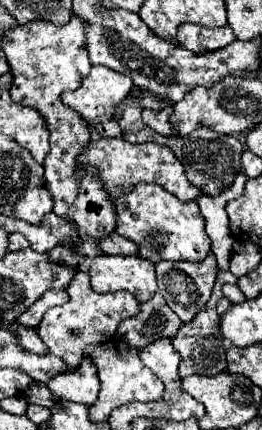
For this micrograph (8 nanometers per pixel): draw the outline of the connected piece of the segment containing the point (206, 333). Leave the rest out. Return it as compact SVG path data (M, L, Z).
M218 271L218 279L216 279L216 285L214 285L214 291L212 291L212 297L208 301L208 305L204 305L204 309L200 309L200 313L196 313L196 317L182 325L176 333L176 337L172 339L174 347L178 349L182 361L180 361L180 377L188 377L188 375L218 375L226 369L226 347L224 347L224 337L220 333L220 319L218 319L218 313L216 313L216 305L218 301L224 297L222 295L222 285L226 283L234 283L238 277L234 277L230 271Z

